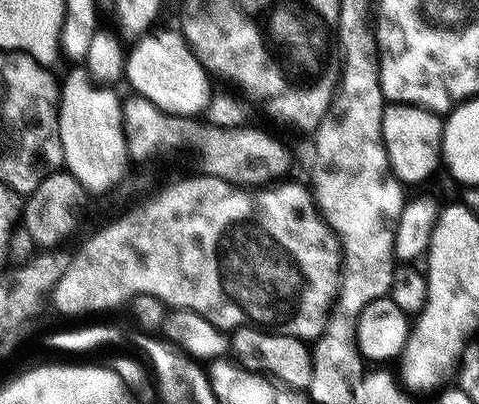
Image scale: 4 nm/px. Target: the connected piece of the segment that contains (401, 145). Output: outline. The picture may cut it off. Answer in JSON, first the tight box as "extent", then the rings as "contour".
{"extent":[382,103,443,186],"contour":[[[390,103],[385,106],[382,121],[382,143],[387,151],[390,168],[398,181],[407,186],[422,181],[434,173],[442,161],[443,118],[418,105]]]}

